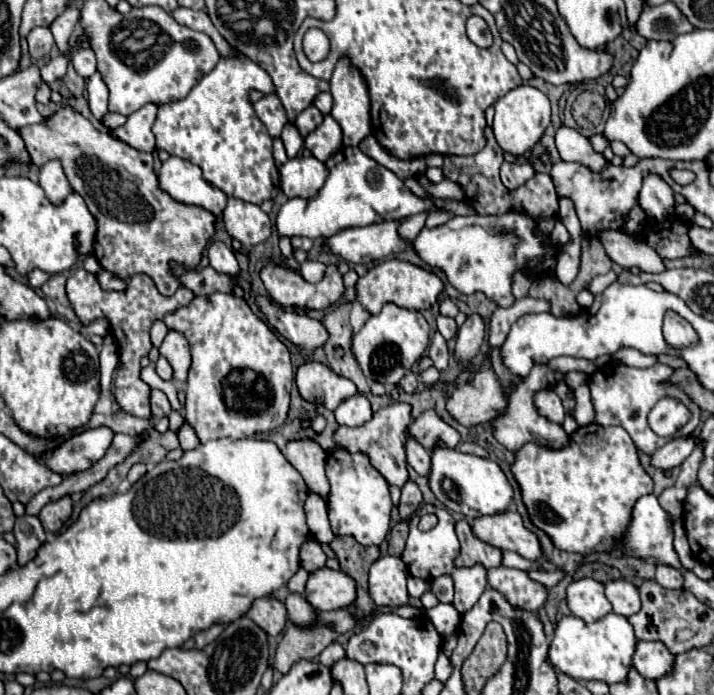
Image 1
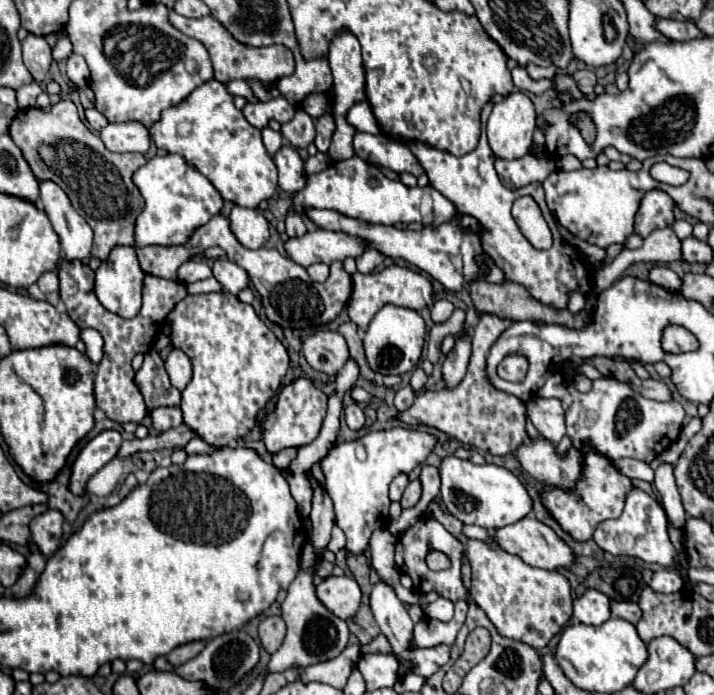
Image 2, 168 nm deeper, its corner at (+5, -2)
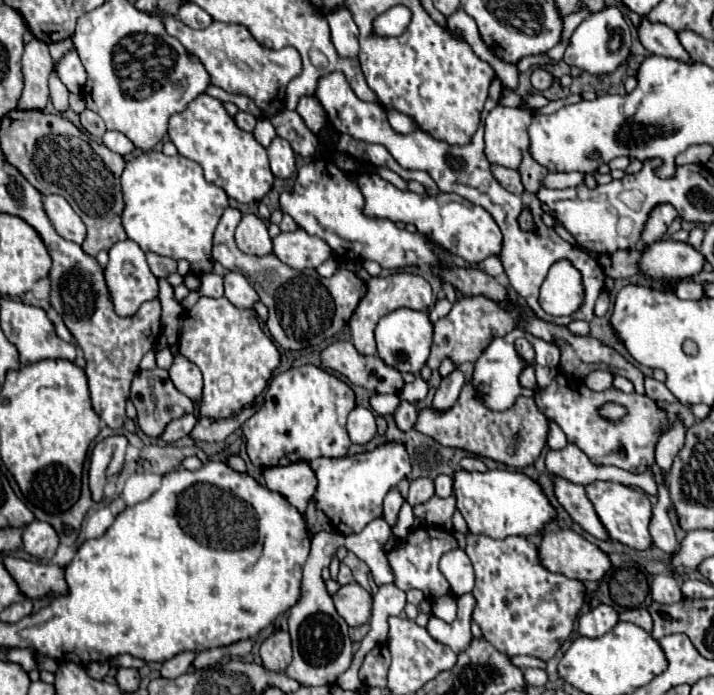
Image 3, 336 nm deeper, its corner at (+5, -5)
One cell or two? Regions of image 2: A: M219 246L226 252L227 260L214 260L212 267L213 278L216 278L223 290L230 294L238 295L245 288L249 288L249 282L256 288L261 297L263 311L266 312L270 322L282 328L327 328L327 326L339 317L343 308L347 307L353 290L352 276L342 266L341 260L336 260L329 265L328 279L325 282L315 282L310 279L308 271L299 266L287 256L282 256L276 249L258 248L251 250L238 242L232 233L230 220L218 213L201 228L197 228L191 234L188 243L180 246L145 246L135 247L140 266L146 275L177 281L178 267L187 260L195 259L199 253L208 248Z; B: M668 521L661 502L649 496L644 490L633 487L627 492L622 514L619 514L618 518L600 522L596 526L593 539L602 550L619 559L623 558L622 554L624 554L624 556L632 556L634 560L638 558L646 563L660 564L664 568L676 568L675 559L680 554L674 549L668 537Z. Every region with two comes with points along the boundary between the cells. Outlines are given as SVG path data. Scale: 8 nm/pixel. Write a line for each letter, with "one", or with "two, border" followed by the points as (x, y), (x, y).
A: two, border (227, 260), (229, 259), (239, 265), (247, 274), (249, 281)
B: one

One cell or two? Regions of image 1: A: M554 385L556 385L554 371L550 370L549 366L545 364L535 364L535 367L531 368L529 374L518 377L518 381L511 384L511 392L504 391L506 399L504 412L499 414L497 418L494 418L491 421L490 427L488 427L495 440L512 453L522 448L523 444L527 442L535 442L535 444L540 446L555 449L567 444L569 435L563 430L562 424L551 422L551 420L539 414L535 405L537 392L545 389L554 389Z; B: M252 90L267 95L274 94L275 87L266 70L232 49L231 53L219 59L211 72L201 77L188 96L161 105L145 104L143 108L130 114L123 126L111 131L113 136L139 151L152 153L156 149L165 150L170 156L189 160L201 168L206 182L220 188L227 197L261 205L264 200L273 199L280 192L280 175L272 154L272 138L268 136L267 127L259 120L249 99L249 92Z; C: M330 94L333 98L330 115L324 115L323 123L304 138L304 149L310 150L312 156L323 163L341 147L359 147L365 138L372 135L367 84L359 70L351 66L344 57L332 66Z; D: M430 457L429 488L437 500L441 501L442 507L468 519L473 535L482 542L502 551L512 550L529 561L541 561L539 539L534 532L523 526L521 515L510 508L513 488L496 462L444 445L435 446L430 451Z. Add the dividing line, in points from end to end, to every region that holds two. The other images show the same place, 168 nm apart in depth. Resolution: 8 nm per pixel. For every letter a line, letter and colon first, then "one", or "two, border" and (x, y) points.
A: one
B: two, border (158, 105), (151, 127), (156, 148)
C: two, border (330, 114), (342, 133), (342, 146)
D: two, border (509, 508), (496, 511), (493, 514), (479, 515), (468, 519)

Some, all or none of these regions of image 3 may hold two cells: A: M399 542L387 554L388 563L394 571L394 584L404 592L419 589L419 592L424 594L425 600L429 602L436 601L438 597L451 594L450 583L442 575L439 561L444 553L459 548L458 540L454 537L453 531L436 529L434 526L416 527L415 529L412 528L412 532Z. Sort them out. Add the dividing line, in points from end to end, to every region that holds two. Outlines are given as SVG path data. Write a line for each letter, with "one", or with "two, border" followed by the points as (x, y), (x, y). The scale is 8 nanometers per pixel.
A: one

